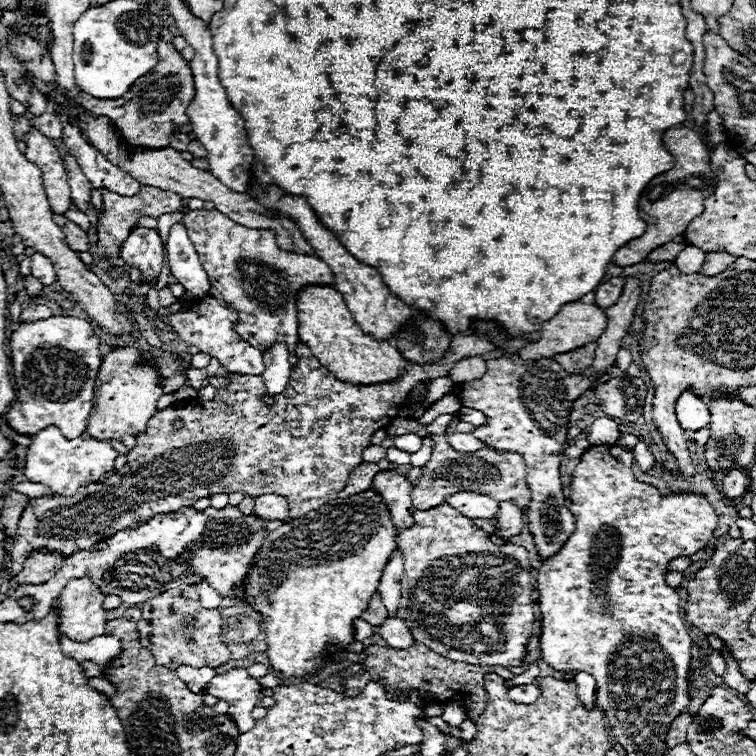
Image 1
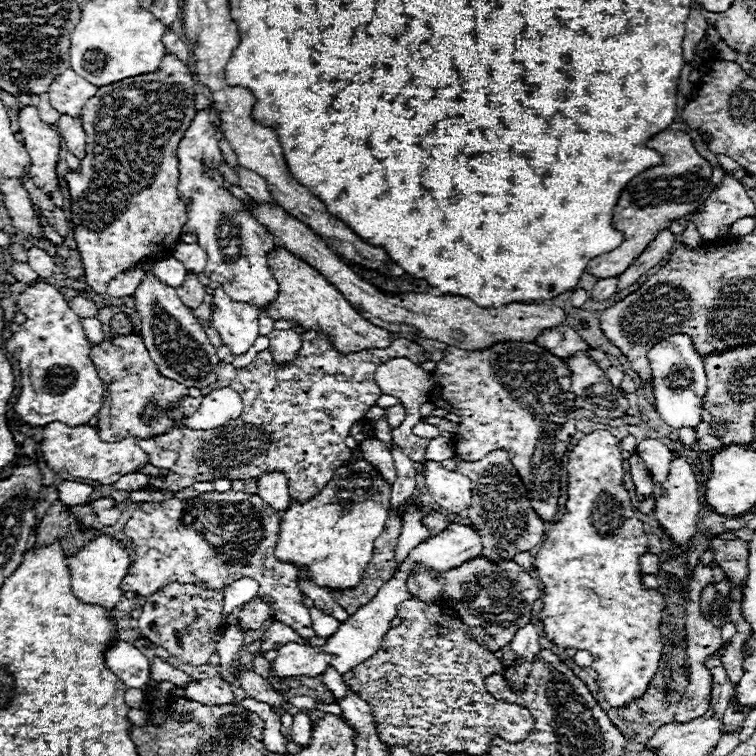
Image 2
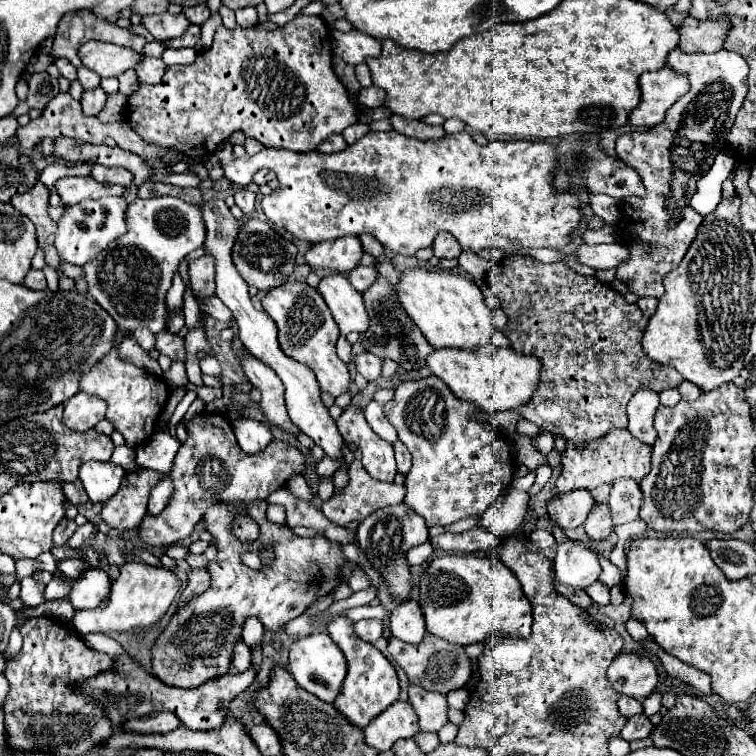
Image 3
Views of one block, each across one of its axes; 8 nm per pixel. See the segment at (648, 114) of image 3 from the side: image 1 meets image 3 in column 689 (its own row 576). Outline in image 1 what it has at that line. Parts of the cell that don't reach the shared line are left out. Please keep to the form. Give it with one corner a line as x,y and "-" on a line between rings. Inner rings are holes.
82,576
70,580
60,594
60,634
72,640
90,640
94,636
102,636
106,632
106,612
102,608
106,594
90,580
90,576

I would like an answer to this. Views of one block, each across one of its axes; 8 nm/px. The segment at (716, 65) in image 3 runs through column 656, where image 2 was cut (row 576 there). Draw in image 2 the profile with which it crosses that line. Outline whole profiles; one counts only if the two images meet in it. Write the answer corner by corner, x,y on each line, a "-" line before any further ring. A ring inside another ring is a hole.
184,488
164,502
142,502
124,526
124,534
132,542
134,556
120,588
146,598
172,582
206,586
222,592
230,582
248,576
258,582
258,596
268,602
276,622
294,628
302,638
312,638
312,618
298,588
298,570
292,564
278,562
274,556
280,536
280,518
276,514
278,512
260,500
260,496
232,490
218,494
-
188,510
192,514
192,522
186,526
182,518
-
202,534
220,536
222,542
212,546
202,538

